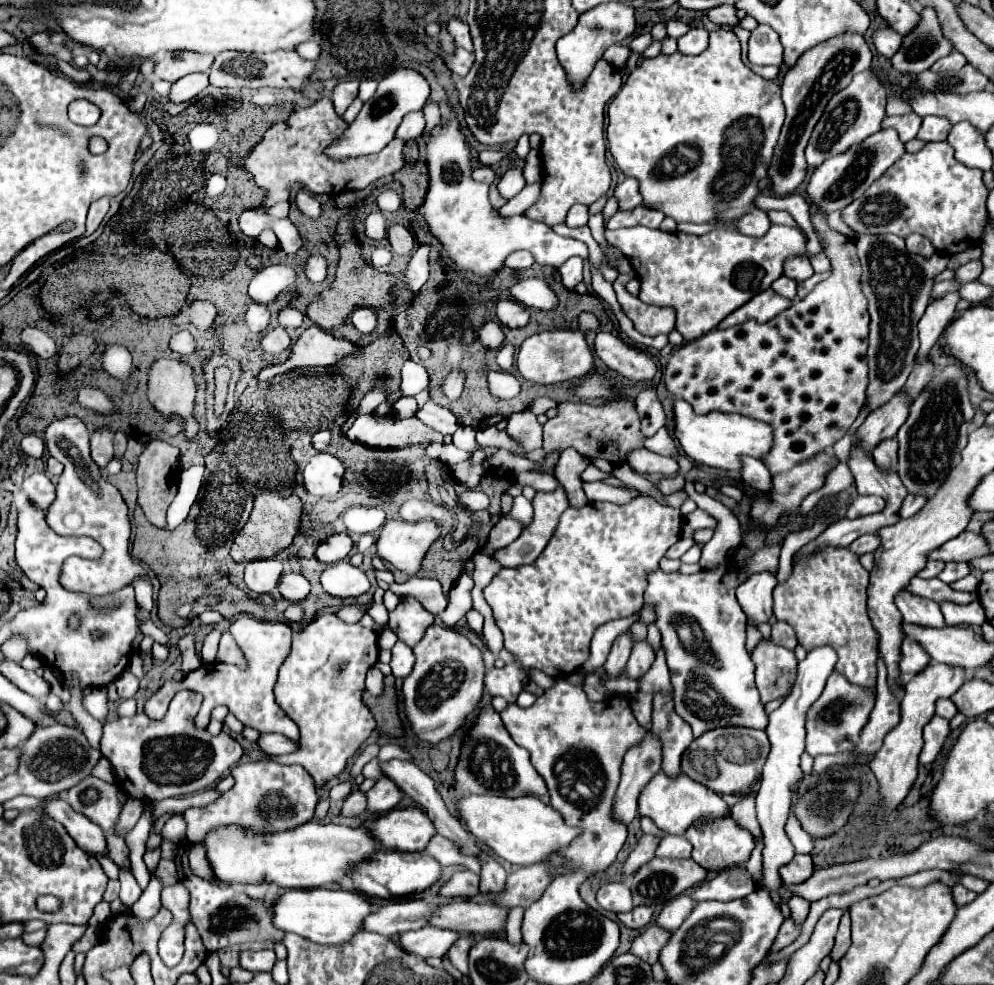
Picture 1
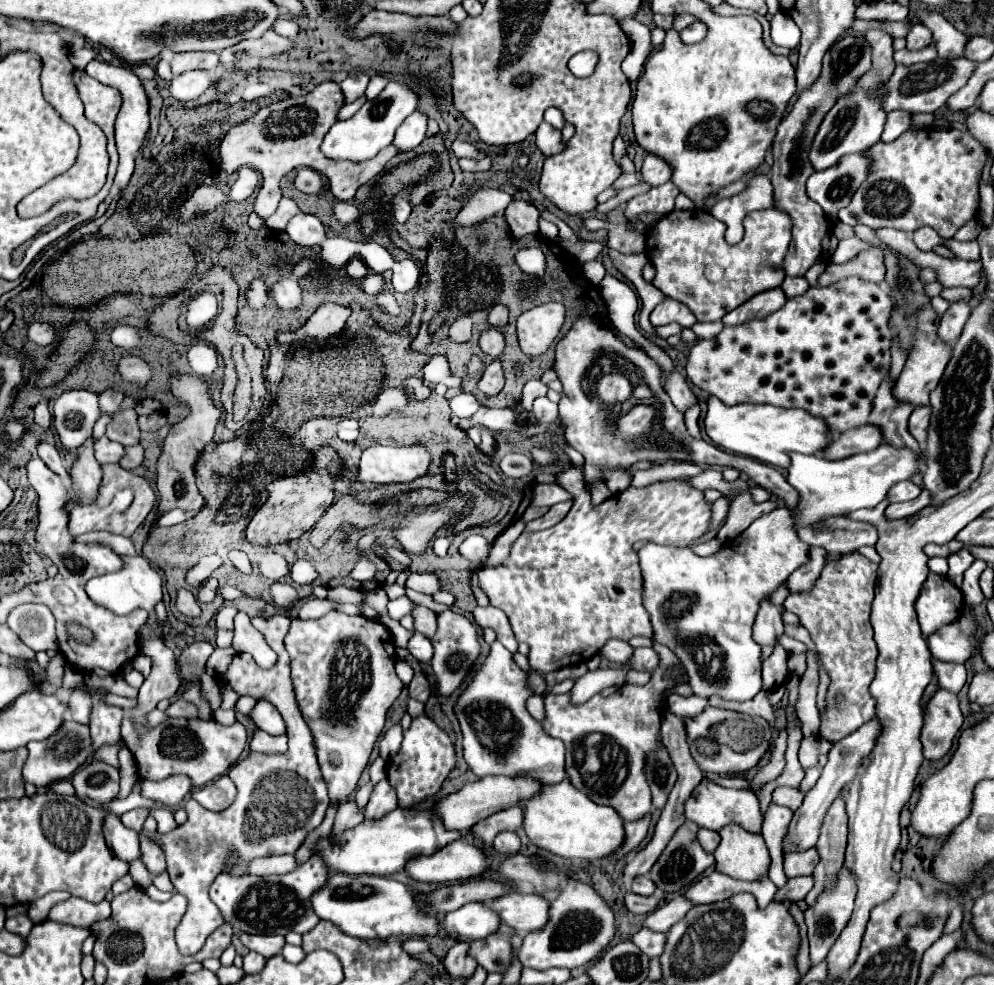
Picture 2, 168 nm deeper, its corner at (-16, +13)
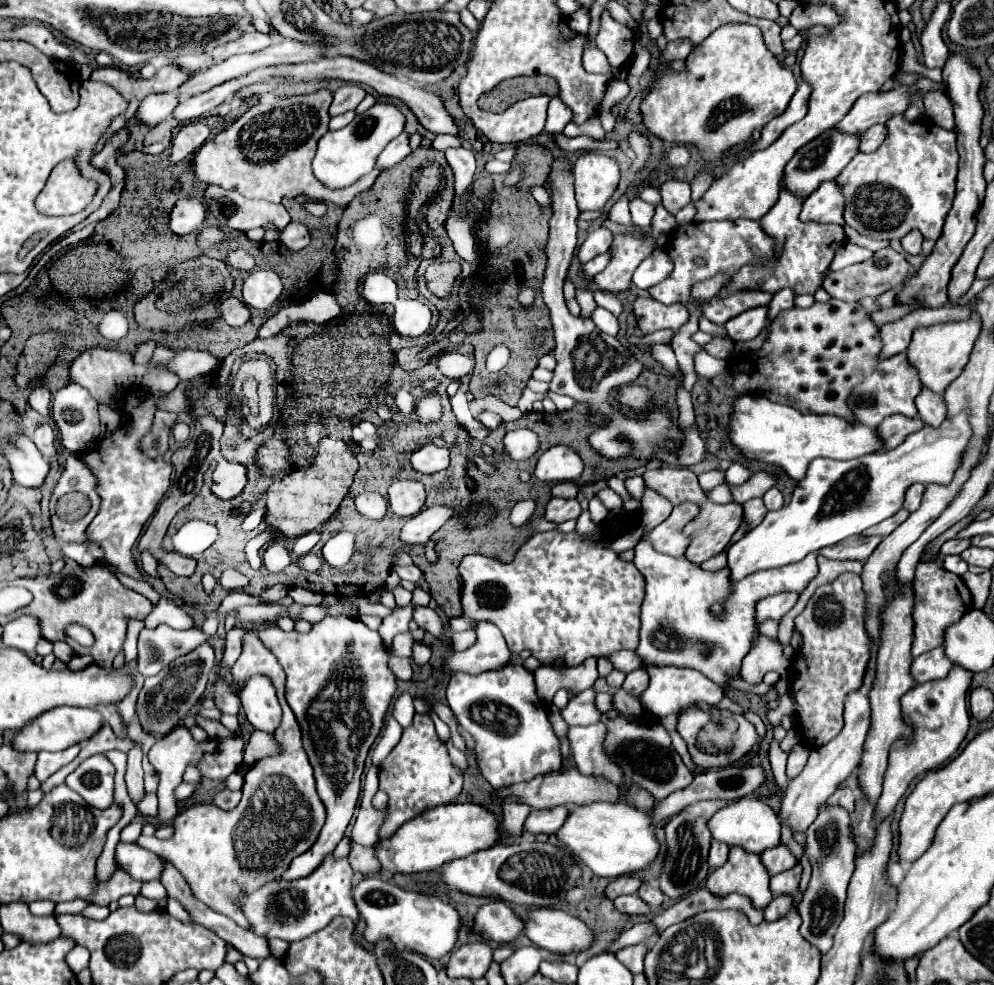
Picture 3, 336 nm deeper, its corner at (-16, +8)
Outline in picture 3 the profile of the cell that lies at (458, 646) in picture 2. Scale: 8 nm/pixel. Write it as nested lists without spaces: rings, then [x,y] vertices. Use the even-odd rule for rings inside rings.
[[[416,607],[414,609],[414,613],[412,613],[412,619],[418,623],[418,627],[422,627],[424,631],[428,631],[428,633],[432,633],[434,637],[438,637],[438,639],[442,639],[444,641],[444,627],[446,627],[446,623],[448,623],[448,619],[446,617],[440,617],[434,609],[430,609],[430,607]]]

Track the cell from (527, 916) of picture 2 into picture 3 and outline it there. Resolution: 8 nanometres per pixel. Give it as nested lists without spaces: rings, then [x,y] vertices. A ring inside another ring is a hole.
[[[550,907],[530,909],[524,915],[524,921],[526,921],[526,935],[530,941],[534,941],[542,949],[548,949],[550,953],[560,953],[562,957],[574,957],[594,943],[596,933],[584,921],[562,909],[550,909]]]

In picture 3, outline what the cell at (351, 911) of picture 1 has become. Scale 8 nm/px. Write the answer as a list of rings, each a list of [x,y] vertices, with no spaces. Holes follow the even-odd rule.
[[[380,877],[364,879],[358,887],[354,887],[354,901],[360,915],[368,923],[366,929],[368,943],[390,939],[392,943],[416,951],[428,959],[442,959],[454,951],[462,923],[460,913],[450,903],[444,903],[438,897],[428,897],[416,891],[404,891],[392,881],[384,881]]]

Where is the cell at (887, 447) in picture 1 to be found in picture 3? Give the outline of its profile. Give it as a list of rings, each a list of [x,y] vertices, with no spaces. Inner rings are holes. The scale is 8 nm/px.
[[[930,389],[920,391],[920,395],[916,397],[916,407],[918,407],[918,415],[926,425],[936,427],[946,419],[946,403],[942,395],[932,393]]]

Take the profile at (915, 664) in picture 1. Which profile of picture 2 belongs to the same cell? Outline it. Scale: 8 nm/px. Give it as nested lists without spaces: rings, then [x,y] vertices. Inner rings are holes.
[[[962,614],[960,620],[954,624],[948,624],[940,630],[936,630],[932,636],[928,636],[928,648],[932,652],[932,658],[940,662],[958,662],[964,664],[972,654],[972,634],[976,630],[976,624],[970,620],[968,614]]]

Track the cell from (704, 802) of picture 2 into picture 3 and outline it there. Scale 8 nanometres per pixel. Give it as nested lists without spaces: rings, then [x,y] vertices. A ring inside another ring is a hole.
[[[740,799],[724,809],[720,809],[712,821],[708,821],[708,827],[712,831],[712,837],[720,843],[726,843],[730,847],[742,847],[746,853],[764,853],[766,849],[780,845],[780,821],[776,813],[760,799]]]

